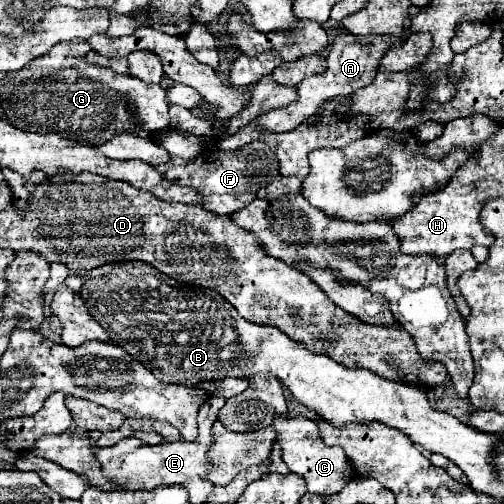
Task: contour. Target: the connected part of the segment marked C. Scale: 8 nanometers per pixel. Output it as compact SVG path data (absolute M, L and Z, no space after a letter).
M276 415L272 421L272 427L276 431L276 445L282 451L282 461L288 465L288 469L292 473L298 473L300 477L306 479L306 489L310 493L322 493L322 495L332 495L340 489L344 489L344 485L354 477L354 469L350 467L350 463L346 463L346 455L344 451L340 451L340 447L328 447L320 435L318 435L318 427L312 419L308 417L288 417L288 415Z

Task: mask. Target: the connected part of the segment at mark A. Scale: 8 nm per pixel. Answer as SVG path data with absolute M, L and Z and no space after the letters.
M340 35L336 37L330 45L328 45L328 55L326 55L326 69L320 71L320 75L310 75L308 79L304 79L304 83L300 83L298 91L298 99L296 103L290 103L290 107L284 107L284 111L268 111L264 115L258 115L254 119L254 123L262 129L262 131L292 131L294 127L298 127L304 119L308 119L310 115L314 115L320 109L320 103L334 99L336 95L352 95L354 91L366 87L368 83L372 83L376 69L378 69L378 61L384 55L384 51L388 51L392 45L396 45L398 41L402 41L402 37L390 37L390 35Z

